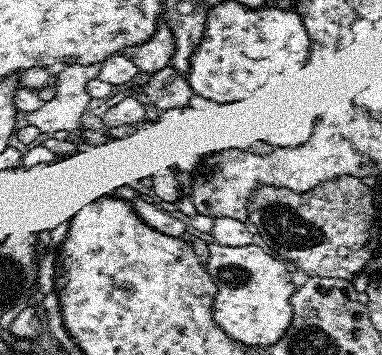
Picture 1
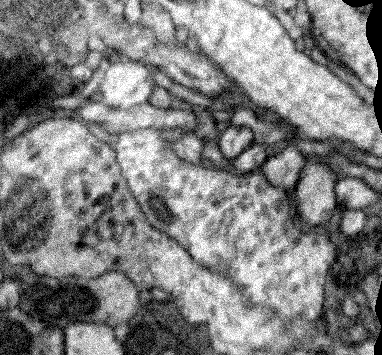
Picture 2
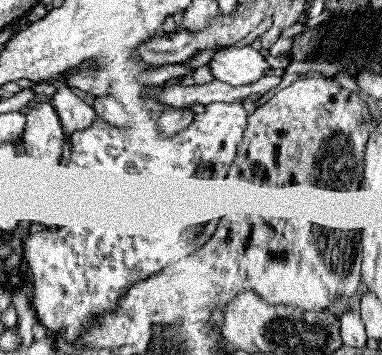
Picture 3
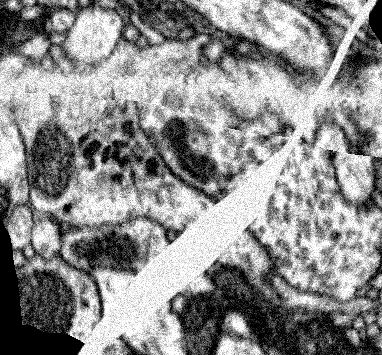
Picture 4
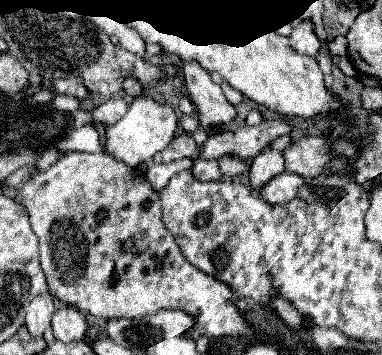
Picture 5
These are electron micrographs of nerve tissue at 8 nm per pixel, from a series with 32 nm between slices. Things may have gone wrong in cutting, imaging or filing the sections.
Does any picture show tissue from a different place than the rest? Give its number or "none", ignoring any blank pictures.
1

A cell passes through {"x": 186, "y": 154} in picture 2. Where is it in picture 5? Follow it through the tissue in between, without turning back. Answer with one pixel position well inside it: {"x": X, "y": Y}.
{"x": 204, "y": 170}

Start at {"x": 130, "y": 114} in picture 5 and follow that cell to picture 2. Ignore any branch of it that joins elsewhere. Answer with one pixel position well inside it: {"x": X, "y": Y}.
{"x": 128, "y": 83}

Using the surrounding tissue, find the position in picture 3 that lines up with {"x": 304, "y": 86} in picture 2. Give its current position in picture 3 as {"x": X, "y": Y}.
{"x": 53, "y": 39}

